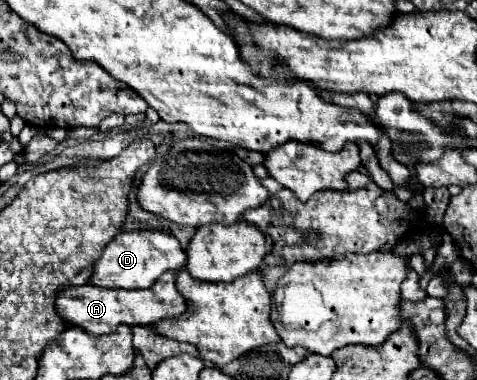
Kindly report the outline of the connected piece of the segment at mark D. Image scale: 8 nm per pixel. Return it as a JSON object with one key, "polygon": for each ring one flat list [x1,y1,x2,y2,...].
{"polygon":[[128,231,118,233,102,251,92,271,92,285,106,289,144,289,166,271,180,271,186,263,186,253,178,239,162,231]]}

